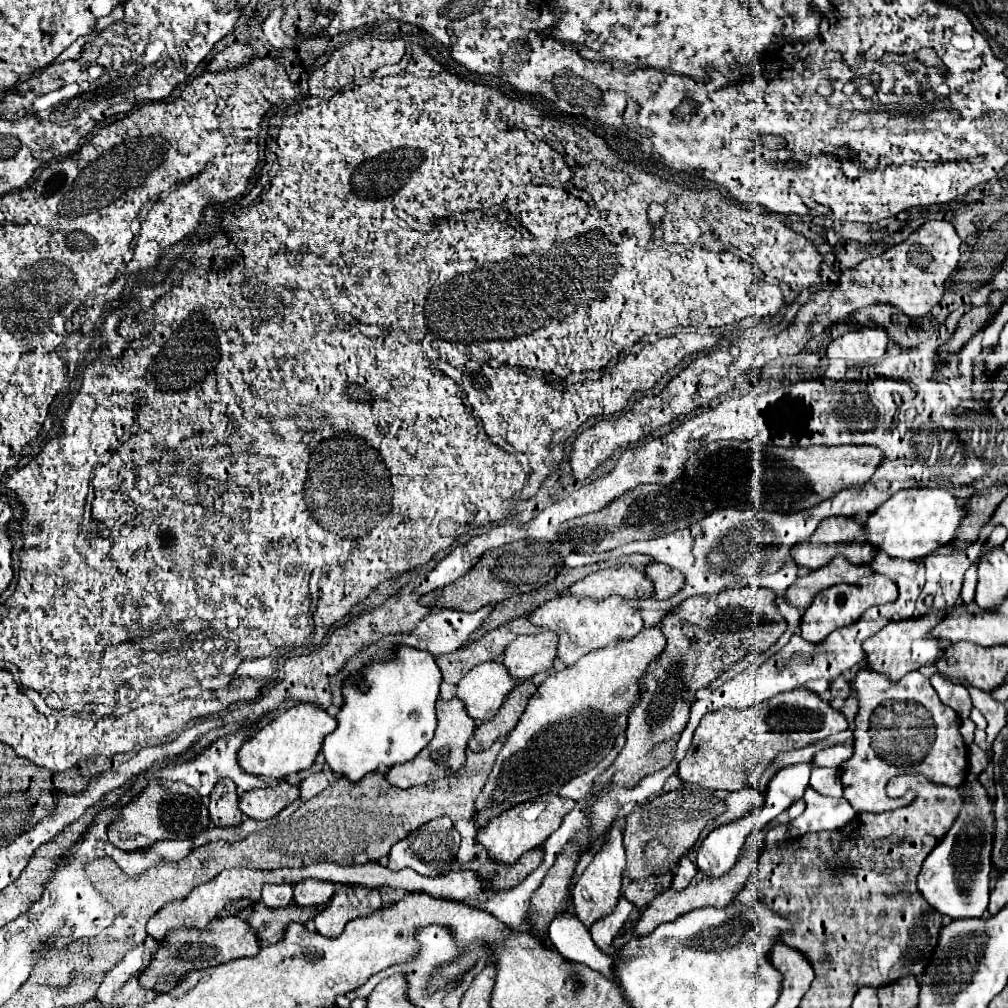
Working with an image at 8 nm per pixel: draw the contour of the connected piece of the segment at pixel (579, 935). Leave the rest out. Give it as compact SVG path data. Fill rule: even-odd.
M566 910L564 914L556 914L556 920L552 920L548 926L548 936L552 940L552 946L564 958L586 964L600 974L614 978L612 958L594 944L588 928L574 916L574 912Z

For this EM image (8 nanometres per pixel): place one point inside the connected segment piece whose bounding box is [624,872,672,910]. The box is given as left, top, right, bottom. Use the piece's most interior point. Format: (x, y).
(641, 892)

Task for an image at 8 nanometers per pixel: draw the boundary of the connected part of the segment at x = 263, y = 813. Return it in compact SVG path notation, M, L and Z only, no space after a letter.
M282 780L272 788L248 790L248 794L240 794L240 810L250 818L266 820L276 816L290 802L294 802L298 794L298 786L292 786L286 780Z

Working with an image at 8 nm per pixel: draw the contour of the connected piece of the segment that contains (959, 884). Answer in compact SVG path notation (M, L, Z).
M968 774L966 784L970 786L970 794L966 794L970 796L968 802L936 850L924 860L918 874L918 892L936 912L948 918L982 918L988 908L992 826L984 820L990 818L986 810L978 808L978 800L988 800L988 794L978 782L978 776Z

